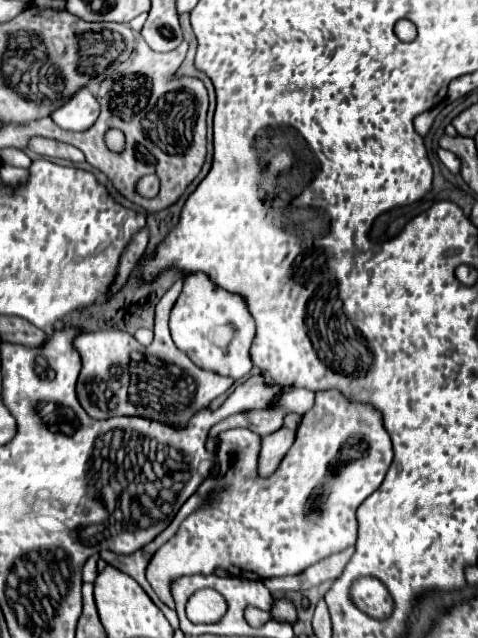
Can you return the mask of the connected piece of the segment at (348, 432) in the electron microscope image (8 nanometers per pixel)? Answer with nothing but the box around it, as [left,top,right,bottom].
[147,389,393,609]

